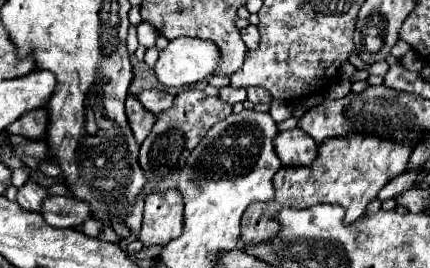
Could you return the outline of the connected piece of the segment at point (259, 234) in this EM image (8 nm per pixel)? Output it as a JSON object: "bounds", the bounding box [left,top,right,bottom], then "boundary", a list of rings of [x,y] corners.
{"bounds":[240,134,414,244],"boundary":[[[348,134],[348,136],[342,136],[342,138],[330,138],[326,142],[320,144],[318,148],[318,158],[310,164],[310,166],[282,166],[282,170],[278,170],[278,174],[272,178],[274,182],[274,190],[276,190],[276,196],[274,200],[270,202],[252,202],[250,208],[246,210],[246,214],[242,216],[242,234],[244,238],[240,242],[246,240],[246,234],[248,234],[248,244],[256,244],[260,240],[268,240],[272,238],[280,226],[278,222],[274,222],[274,214],[286,206],[290,208],[310,208],[314,204],[322,204],[322,202],[328,202],[328,204],[340,204],[342,208],[346,208],[346,218],[344,222],[354,222],[358,220],[368,202],[372,202],[376,198],[376,194],[396,176],[404,174],[406,168],[408,168],[408,160],[410,160],[410,154],[412,154],[414,146],[410,146],[408,142],[396,142],[396,140],[390,140],[390,138],[380,138],[380,136],[362,136],[362,134]]]}

